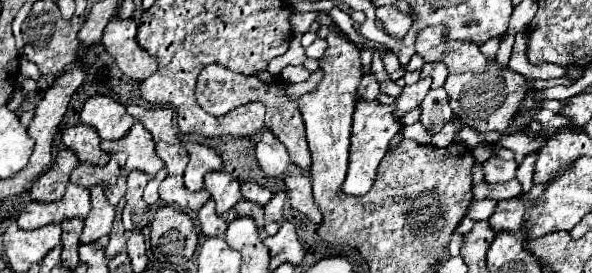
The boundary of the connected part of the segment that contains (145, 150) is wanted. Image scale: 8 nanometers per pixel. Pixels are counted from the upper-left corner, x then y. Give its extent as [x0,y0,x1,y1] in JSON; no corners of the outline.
[100,122,164,176]

